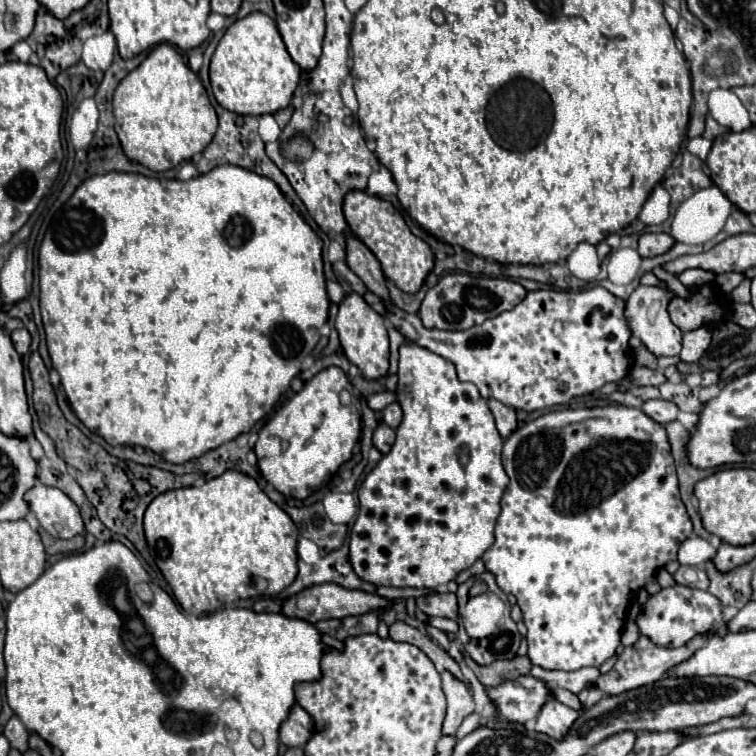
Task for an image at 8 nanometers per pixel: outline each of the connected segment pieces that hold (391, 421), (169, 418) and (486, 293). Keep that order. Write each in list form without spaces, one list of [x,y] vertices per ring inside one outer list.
[[[391,403],[391,405],[387,405],[387,407],[381,411],[381,421],[387,423],[389,427],[393,427],[393,429],[399,427],[401,419],[403,419],[403,411],[401,411],[399,403]]]
[[[219,165],[215,169],[211,169],[209,173],[203,173],[199,177],[193,177],[189,181],[179,181],[179,179],[164,179],[145,177],[141,173],[105,173],[105,175],[93,175],[89,179],[85,179],[75,193],[71,195],[71,199],[63,205],[61,209],[61,217],[57,219],[57,223],[53,225],[53,233],[47,233],[41,247],[39,247],[39,279],[40,279],[40,312],[43,315],[43,327],[47,333],[47,347],[49,347],[49,355],[53,361],[55,371],[61,377],[61,385],[67,393],[67,399],[75,411],[75,415],[79,417],[79,421],[89,427],[91,431],[95,431],[97,435],[101,435],[109,445],[139,445],[145,449],[151,449],[153,453],[161,455],[165,461],[169,463],[185,463],[191,459],[201,457],[203,453],[217,449],[219,445],[223,445],[225,441],[235,439],[241,433],[247,433],[261,417],[265,417],[271,407],[279,401],[279,397],[287,391],[291,379],[301,371],[301,357],[309,355],[313,351],[313,347],[319,341],[319,329],[323,327],[323,323],[328,319],[328,311],[330,300],[325,291],[325,275],[323,275],[323,259],[321,259],[321,239],[315,235],[315,231],[305,223],[305,219],[287,203],[287,199],[283,197],[283,193],[279,191],[279,187],[267,179],[261,177],[249,169],[243,167],[235,167],[235,165]]]
[[[447,273],[427,291],[419,307],[419,317],[425,329],[469,329],[473,325],[481,325],[485,319],[497,317],[501,311],[513,309],[525,295],[527,291],[515,281],[485,275],[475,277],[467,273]]]

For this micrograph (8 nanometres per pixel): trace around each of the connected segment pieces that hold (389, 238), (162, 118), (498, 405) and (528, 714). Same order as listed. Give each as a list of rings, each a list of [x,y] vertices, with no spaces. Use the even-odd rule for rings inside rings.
[[[349,191],[349,195],[345,195],[343,215],[345,215],[345,221],[349,223],[349,229],[379,259],[385,277],[389,281],[393,281],[405,293],[417,293],[419,287],[423,285],[425,277],[433,269],[435,257],[433,257],[431,247],[409,231],[403,215],[391,203],[387,203],[379,197],[373,197],[365,191]]]
[[[169,43],[157,45],[157,49],[117,85],[113,115],[125,155],[151,171],[167,171],[181,161],[189,161],[211,143],[217,131],[217,113],[201,79]]]
[[[489,399],[489,409],[495,417],[495,423],[497,423],[497,431],[503,439],[507,439],[515,427],[517,427],[517,415],[515,415],[515,409],[503,405],[501,401],[495,401],[495,399]]]
[[[531,675],[505,681],[497,687],[491,687],[487,693],[499,713],[499,719],[509,723],[533,721],[545,701],[551,697],[547,685]]]

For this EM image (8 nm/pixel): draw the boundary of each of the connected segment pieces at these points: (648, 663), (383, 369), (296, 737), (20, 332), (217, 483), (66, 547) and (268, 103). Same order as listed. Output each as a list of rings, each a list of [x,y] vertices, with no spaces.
[[[701,633],[701,635],[695,635],[689,643],[685,643],[685,647],[677,647],[677,649],[667,649],[667,647],[657,647],[655,643],[651,643],[647,637],[639,637],[639,641],[631,647],[625,647],[623,653],[617,657],[613,669],[605,675],[601,675],[595,685],[605,691],[607,695],[619,695],[619,693],[625,693],[629,689],[637,689],[641,685],[647,685],[647,683],[655,683],[657,679],[661,679],[669,667],[689,659],[689,655],[693,655],[697,649],[701,649],[707,639],[709,639],[711,633]]]
[[[351,293],[339,303],[339,313],[335,321],[335,329],[341,339],[341,347],[347,359],[357,365],[365,379],[379,379],[387,375],[389,369],[389,335],[385,329],[385,321],[379,313],[375,313],[361,295]]]
[[[301,705],[289,709],[287,719],[279,727],[279,741],[287,747],[303,747],[313,735],[313,719]]]
[[[17,329],[11,333],[11,341],[13,341],[13,347],[19,355],[25,355],[29,351],[29,345],[31,345],[31,335],[27,333],[27,329]]]
[[[225,471],[221,477],[209,479],[201,487],[171,489],[157,495],[145,511],[145,537],[157,567],[167,579],[177,603],[187,613],[211,613],[219,607],[221,599],[273,597],[297,577],[299,531],[295,523],[261,491],[255,479],[239,471]]]
[[[37,529],[41,539],[43,539],[43,545],[45,545],[45,551],[49,555],[55,555],[55,553],[73,553],[73,551],[79,551],[85,543],[83,535],[75,535],[73,539],[53,539],[45,529]]]
[[[265,13],[237,19],[219,41],[211,57],[211,89],[217,103],[239,115],[265,115],[285,109],[299,87],[301,67],[293,63],[277,31],[275,21]]]

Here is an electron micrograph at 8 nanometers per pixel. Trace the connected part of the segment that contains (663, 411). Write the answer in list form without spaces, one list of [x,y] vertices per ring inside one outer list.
[[[651,399],[651,401],[645,401],[645,403],[641,405],[641,411],[643,411],[645,415],[649,415],[651,419],[655,419],[657,423],[661,423],[661,425],[677,419],[677,405],[671,403],[671,401]]]

